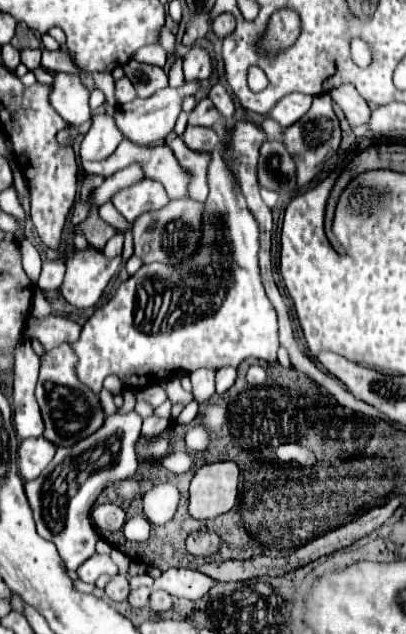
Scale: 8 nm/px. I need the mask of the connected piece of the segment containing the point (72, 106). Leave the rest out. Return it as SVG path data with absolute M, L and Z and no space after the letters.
M56 73L54 89L50 93L50 103L66 123L76 127L92 117L88 107L88 97L90 93L82 87L76 75Z

